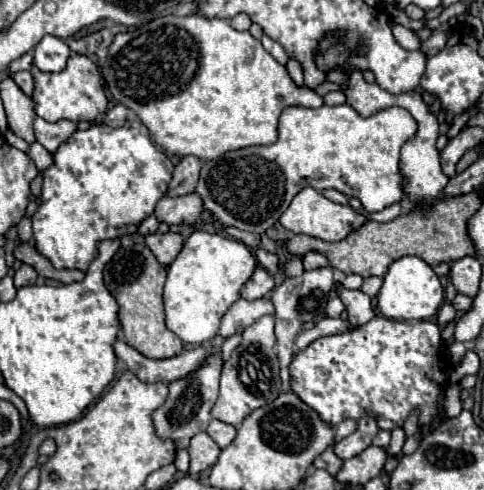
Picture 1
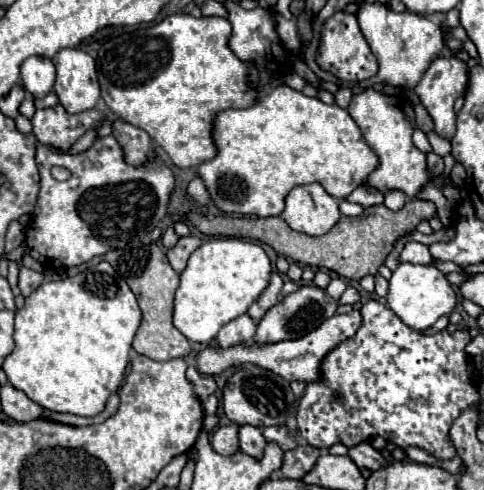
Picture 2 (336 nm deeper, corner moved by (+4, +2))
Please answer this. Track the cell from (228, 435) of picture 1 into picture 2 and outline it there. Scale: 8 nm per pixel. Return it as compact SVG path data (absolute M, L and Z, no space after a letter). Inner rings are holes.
M250 424L238 426L238 442L240 442L240 450L254 456L254 458L262 456L262 450L264 450L264 444L266 444L260 428L250 426Z

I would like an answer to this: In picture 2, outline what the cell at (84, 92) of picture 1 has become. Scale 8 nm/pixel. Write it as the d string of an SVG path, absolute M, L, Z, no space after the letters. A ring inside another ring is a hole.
M76 48L60 50L56 56L54 94L68 114L80 114L94 108L100 100L94 58Z

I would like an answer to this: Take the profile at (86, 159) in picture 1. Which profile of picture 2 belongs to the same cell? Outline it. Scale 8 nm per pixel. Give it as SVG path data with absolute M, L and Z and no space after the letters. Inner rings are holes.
M114 136L96 138L96 142L80 154L70 154L68 150L52 150L46 144L38 144L36 164L40 172L40 194L34 208L34 218L26 228L26 246L32 258L50 268L70 268L84 264L94 256L104 256L108 250L124 248L128 242L150 234L164 218L170 192L174 188L172 170L158 156L140 166L132 166L124 160L124 150ZM52 166L66 166L72 176L66 182L58 182L50 174Z

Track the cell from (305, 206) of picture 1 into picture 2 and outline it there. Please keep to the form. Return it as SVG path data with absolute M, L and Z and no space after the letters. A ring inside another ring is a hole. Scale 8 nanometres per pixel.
M318 182L296 186L286 196L282 220L296 232L322 236L338 222L338 218L338 200L326 194Z

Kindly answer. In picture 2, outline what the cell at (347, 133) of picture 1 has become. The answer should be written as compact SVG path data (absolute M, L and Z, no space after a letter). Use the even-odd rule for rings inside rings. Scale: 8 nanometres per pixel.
M286 84L250 108L220 112L214 120L214 142L218 154L198 168L198 176L212 204L226 216L280 216L284 198L296 184L318 182L332 198L346 198L380 164L344 108L308 98Z

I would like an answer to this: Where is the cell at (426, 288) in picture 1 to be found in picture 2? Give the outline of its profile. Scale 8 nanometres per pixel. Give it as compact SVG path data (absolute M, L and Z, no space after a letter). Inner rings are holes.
M398 264L392 272L388 288L388 306L392 312L412 330L428 330L440 316L446 316L456 306L456 292L448 284L446 276L436 266L418 266L418 264Z

